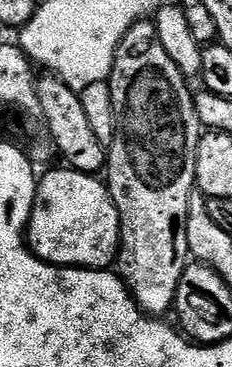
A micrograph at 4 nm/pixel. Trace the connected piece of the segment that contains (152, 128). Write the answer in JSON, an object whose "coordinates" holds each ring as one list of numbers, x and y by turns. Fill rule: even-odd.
{"coordinates":[[143,20,132,28,128,28,124,40,120,40,120,44,116,48,116,56,110,69,108,81,112,92,112,108,116,112,116,136,113,144,108,147,104,181,110,189,110,195,116,204,116,212,120,216,122,241,118,244,116,270,122,281,126,283,126,287,130,289,130,295,143,312,150,316,166,316,166,313,171,313,174,297,180,288,180,276,184,276,186,267,191,261,190,249,188,248,188,208,190,207,190,198,196,192,194,185,196,180,196,148,202,139,204,127,201,120,196,116,194,94,192,89,190,90,191,83,182,75,180,68,176,68,172,56,168,56,168,52,164,52,164,44,160,44,160,36,156,32,153,21]]}

